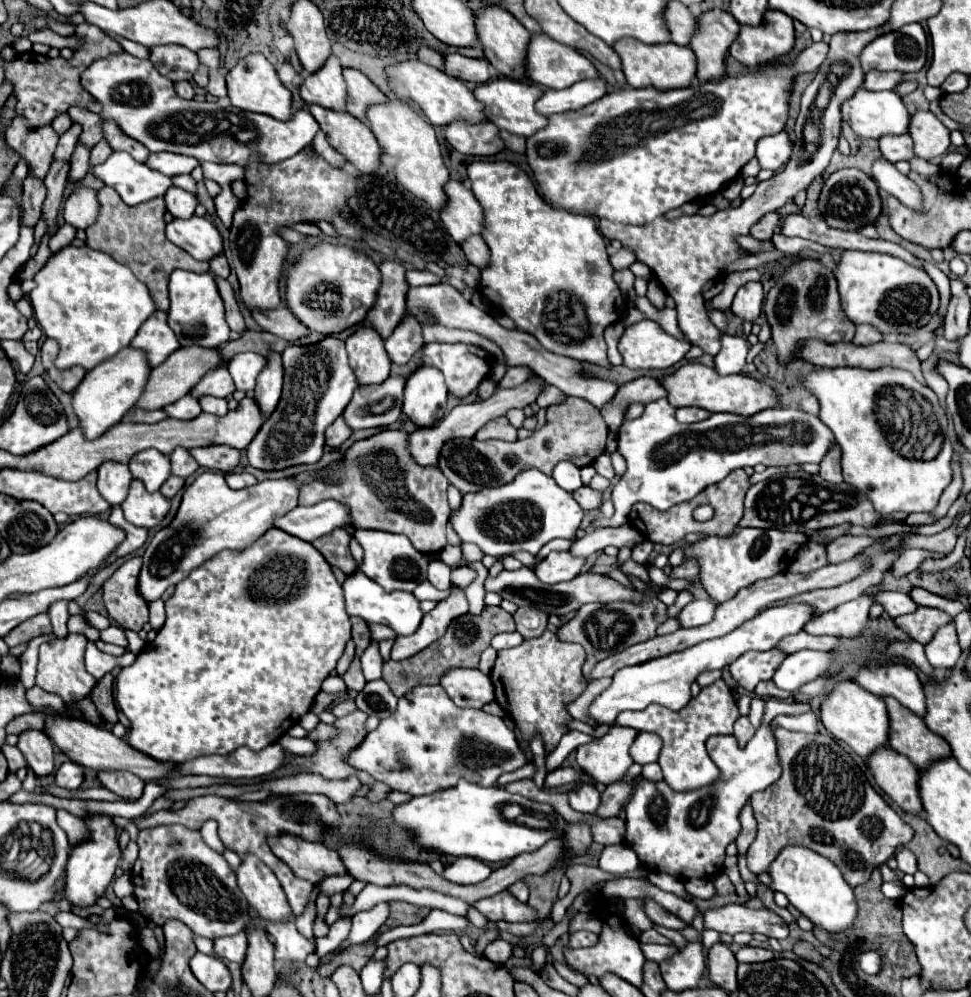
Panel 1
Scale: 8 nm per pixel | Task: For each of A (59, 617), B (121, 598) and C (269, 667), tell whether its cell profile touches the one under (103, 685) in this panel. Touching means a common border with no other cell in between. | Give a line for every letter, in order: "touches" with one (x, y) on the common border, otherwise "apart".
A: apart
B: apart
C: touches (113, 695)

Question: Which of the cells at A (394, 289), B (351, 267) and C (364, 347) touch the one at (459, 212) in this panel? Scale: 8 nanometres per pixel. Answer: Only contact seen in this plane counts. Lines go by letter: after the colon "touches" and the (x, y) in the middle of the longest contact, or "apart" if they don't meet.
A: apart
B: apart
C: apart

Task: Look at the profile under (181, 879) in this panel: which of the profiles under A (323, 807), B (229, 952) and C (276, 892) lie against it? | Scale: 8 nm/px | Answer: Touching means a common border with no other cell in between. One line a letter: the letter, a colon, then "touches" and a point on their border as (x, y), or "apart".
A: touches (171, 825)
B: touches (229, 935)
C: touches (241, 892)

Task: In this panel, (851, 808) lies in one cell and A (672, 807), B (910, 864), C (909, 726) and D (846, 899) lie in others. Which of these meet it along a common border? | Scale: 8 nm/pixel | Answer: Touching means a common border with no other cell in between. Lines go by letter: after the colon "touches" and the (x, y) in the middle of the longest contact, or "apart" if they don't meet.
A: touches (780, 764)
B: touches (897, 849)
C: apart
D: touches (783, 848)

